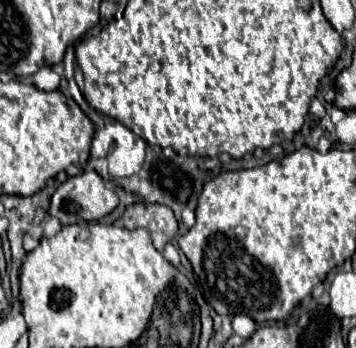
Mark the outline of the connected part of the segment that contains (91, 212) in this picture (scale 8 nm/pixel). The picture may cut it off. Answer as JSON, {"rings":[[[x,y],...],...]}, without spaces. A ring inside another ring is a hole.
{"rings":[[[84,171],[76,177],[66,179],[56,189],[56,193],[50,197],[48,215],[56,217],[62,225],[72,225],[72,223],[80,223],[80,221],[98,221],[104,215],[108,215],[116,205],[118,205],[118,195],[104,187],[102,177],[96,171]]]}

